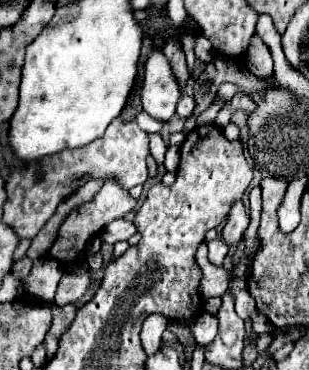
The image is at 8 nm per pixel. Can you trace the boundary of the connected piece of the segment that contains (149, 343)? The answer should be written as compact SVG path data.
M164 314L146 316L140 332L140 340L142 340L142 346L144 346L146 354L154 354L160 348L162 332L166 330L168 322L170 320Z

